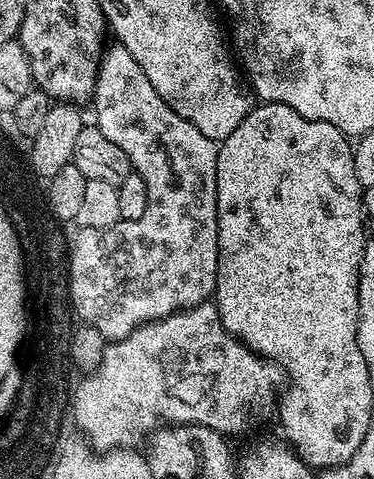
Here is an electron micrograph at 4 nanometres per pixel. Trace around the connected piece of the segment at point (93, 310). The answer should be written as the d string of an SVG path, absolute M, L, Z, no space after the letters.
M112 44L109 50L107 47L100 55L100 65L96 67L96 87L90 99L91 106L93 112L96 113L94 124L100 129L102 136L106 136L106 140L118 144L118 148L122 148L122 152L126 152L134 173L142 176L142 180L146 180L146 196L148 197L146 212L142 212L142 216L138 216L138 220L133 222L119 220L104 229L98 227L77 229L75 231L76 239L70 242L70 257L67 259L66 265L71 309L77 319L80 317L79 321L83 325L98 328L98 332L102 332L102 336L106 340L115 340L130 336L130 332L134 332L140 326L145 326L148 322L157 322L176 314L179 310L194 308L198 304L209 301L215 295L216 273L218 272L218 208L216 207L216 173L218 172L216 151L218 146L206 136L202 136L202 132L198 132L198 128L194 128L194 124L189 118L178 116L178 112L174 112L174 108L170 108L170 104L166 100L162 100L162 96L158 96L154 84L150 84L150 80L146 80L146 72L142 72L138 60L134 60L134 56L130 56L130 52L126 52L126 48L119 44Z

